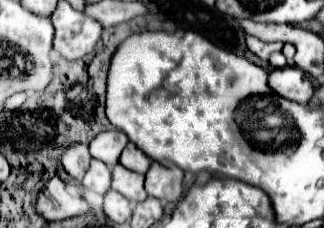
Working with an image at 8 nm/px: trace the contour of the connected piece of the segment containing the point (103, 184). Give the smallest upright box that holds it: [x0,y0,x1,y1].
[83,159,111,195]

